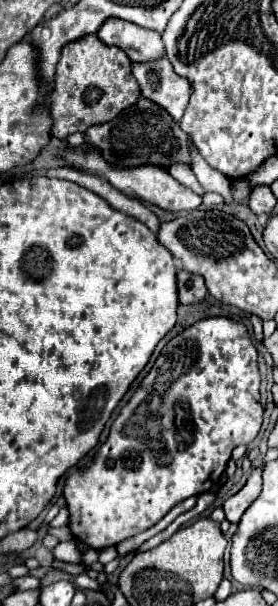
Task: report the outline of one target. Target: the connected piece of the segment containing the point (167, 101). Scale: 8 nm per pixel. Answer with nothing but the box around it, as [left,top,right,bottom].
[133,57,189,121]

